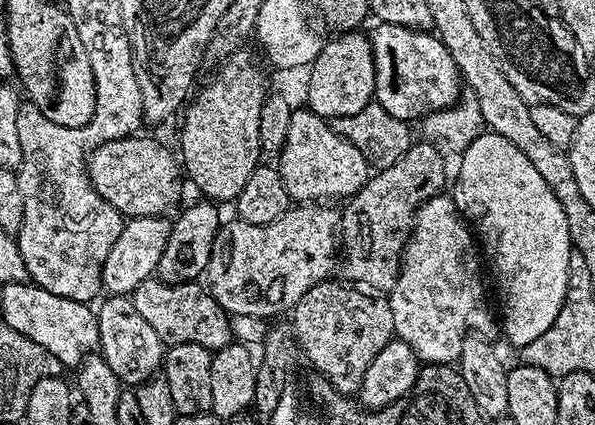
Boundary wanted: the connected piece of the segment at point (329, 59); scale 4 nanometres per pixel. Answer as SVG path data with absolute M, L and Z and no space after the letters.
M343 32L335 39L324 41L323 51L309 67L311 83L307 86L306 105L317 115L328 120L353 116L353 112L361 112L375 97L375 65L373 64L373 48L371 39L363 32Z

